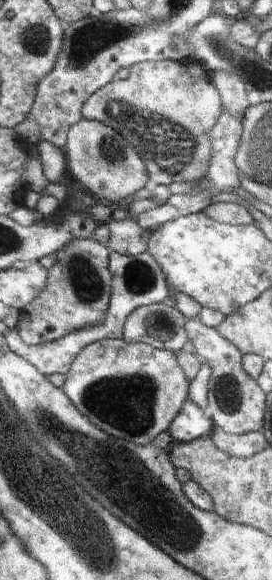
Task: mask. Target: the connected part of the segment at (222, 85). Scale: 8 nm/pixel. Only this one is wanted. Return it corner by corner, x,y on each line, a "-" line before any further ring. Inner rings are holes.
215,72
212,74
212,82
222,96
223,109
228,109
232,117
242,120
246,110
250,107
248,93
242,79
234,73

